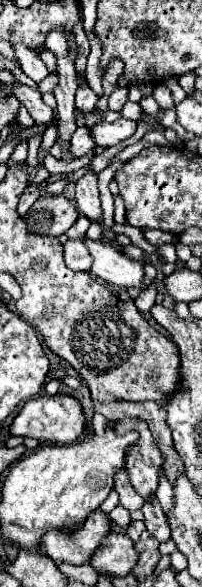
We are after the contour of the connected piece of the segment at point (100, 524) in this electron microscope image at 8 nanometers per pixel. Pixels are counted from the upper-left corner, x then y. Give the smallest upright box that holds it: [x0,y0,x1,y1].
[41,511,109,565]

